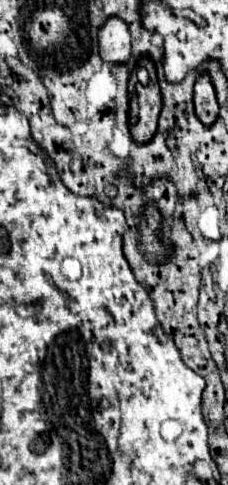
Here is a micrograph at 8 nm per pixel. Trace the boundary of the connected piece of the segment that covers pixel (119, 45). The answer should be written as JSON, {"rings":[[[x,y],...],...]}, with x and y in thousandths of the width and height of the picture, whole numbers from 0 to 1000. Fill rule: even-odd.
{"rings":[[[478,35],[434,60],[434,113],[469,130],[548,130],[575,113],[575,72],[557,47]]]}

